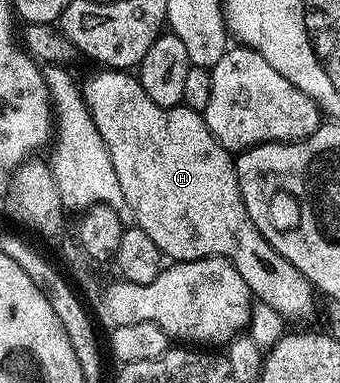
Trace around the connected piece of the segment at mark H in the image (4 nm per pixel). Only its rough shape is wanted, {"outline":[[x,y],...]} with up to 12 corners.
{"outline":[[128,70],[83,81],[136,227],[220,256],[285,321],[316,289],[242,202],[201,113]]}

